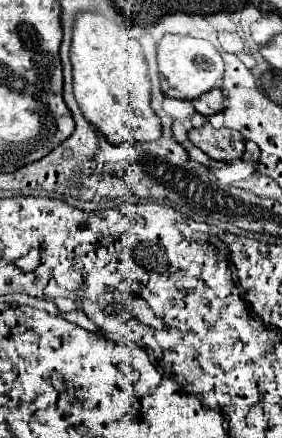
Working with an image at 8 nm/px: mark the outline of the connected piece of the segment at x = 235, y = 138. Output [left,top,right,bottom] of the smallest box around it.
[189,122,245,162]

